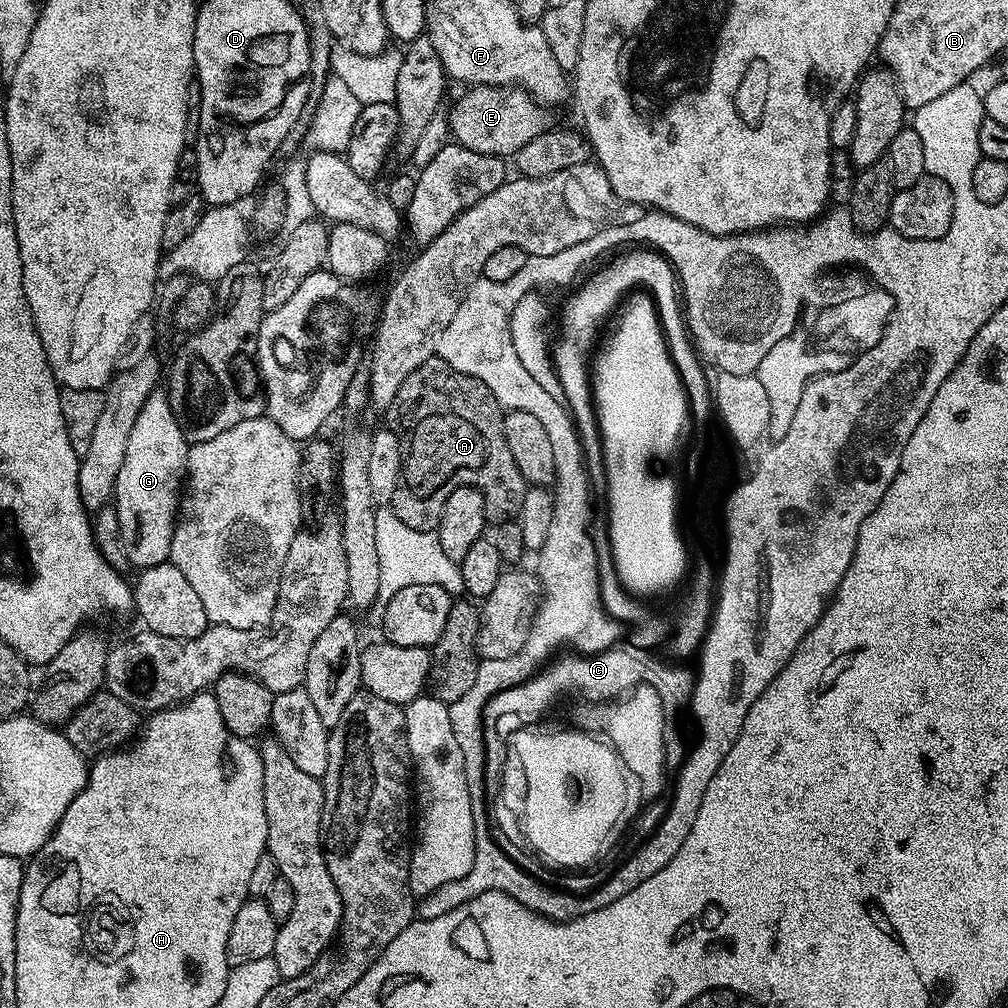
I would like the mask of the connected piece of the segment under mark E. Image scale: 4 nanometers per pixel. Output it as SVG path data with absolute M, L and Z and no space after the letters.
M477 84L469 87L467 91L468 93L458 97L453 102L452 109L446 112L451 139L466 150L512 158L518 150L522 150L522 146L526 146L526 142L530 142L530 138L546 131L545 109L538 106L523 88Z

